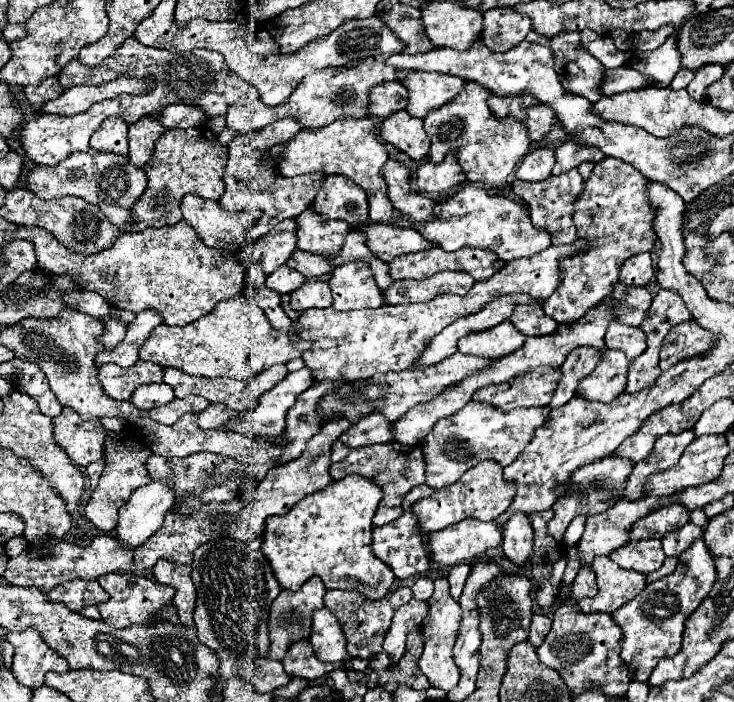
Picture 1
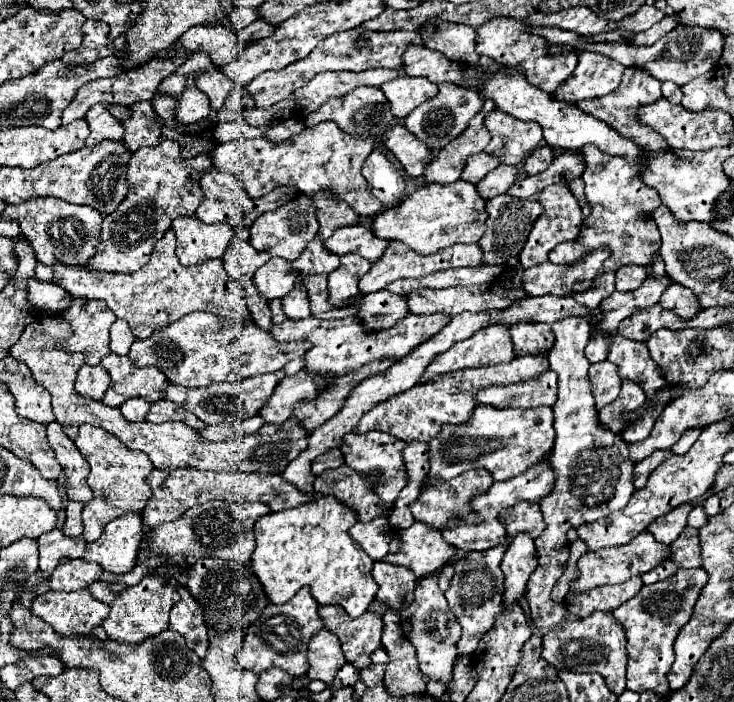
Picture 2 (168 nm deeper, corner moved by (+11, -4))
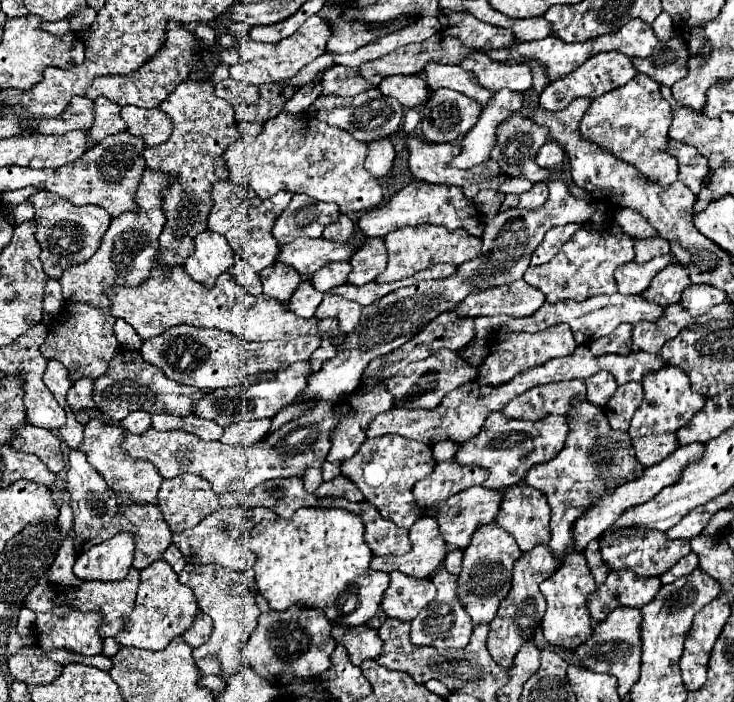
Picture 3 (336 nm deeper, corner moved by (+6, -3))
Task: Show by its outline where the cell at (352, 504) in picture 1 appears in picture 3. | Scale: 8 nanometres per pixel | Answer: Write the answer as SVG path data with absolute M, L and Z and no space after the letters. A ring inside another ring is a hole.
M302 507L288 523L286 519L278 519L266 525L258 523L250 533L250 547L258 555L258 561L254 565L258 591L274 611L286 611L290 605L320 607L332 623L356 627L364 625L376 615L382 595L388 589L388 575L370 567L372 551L364 543L362 519L358 519L358 515L354 513L348 513L346 509Z

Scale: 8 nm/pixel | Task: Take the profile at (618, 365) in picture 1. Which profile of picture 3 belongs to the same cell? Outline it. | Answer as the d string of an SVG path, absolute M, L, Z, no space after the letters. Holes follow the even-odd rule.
M606 371L594 373L594 375L592 375L590 379L586 379L584 383L586 383L586 389L588 389L588 393L586 393L588 401L594 403L594 405L598 405L598 407L604 407L604 405L608 403L608 399L610 399L610 397L616 393L616 389L618 389L616 379L614 379L610 373L606 373Z

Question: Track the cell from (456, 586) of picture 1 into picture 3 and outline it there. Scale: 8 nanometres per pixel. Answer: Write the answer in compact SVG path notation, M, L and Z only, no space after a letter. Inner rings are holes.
M460 549L448 553L446 559L444 559L446 571L450 571L452 575L458 575L458 573L460 573L460 561L462 561L462 551L460 551Z

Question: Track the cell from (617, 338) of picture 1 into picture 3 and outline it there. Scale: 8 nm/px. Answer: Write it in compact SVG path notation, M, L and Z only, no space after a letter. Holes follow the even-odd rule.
M672 365L662 367L662 371L650 371L650 375L644 375L642 387L644 387L644 403L634 413L628 435L632 439L632 447L638 461L644 463L644 467L650 467L660 463L664 457L670 455L670 451L678 447L674 431L686 425L692 419L692 415L704 407L706 399L694 393L690 389L688 375L680 367Z

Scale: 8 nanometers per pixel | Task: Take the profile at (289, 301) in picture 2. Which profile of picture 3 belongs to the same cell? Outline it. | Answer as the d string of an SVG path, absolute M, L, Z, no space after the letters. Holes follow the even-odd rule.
M300 283L300 287L294 291L294 295L288 301L288 311L300 315L300 317L312 317L318 303L322 301L322 293L314 291L312 283Z

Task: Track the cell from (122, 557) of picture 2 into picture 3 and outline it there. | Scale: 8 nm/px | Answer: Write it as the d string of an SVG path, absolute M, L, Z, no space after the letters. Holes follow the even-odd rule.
M128 531L106 539L84 551L74 565L74 573L84 581L120 581L132 569L136 539Z

